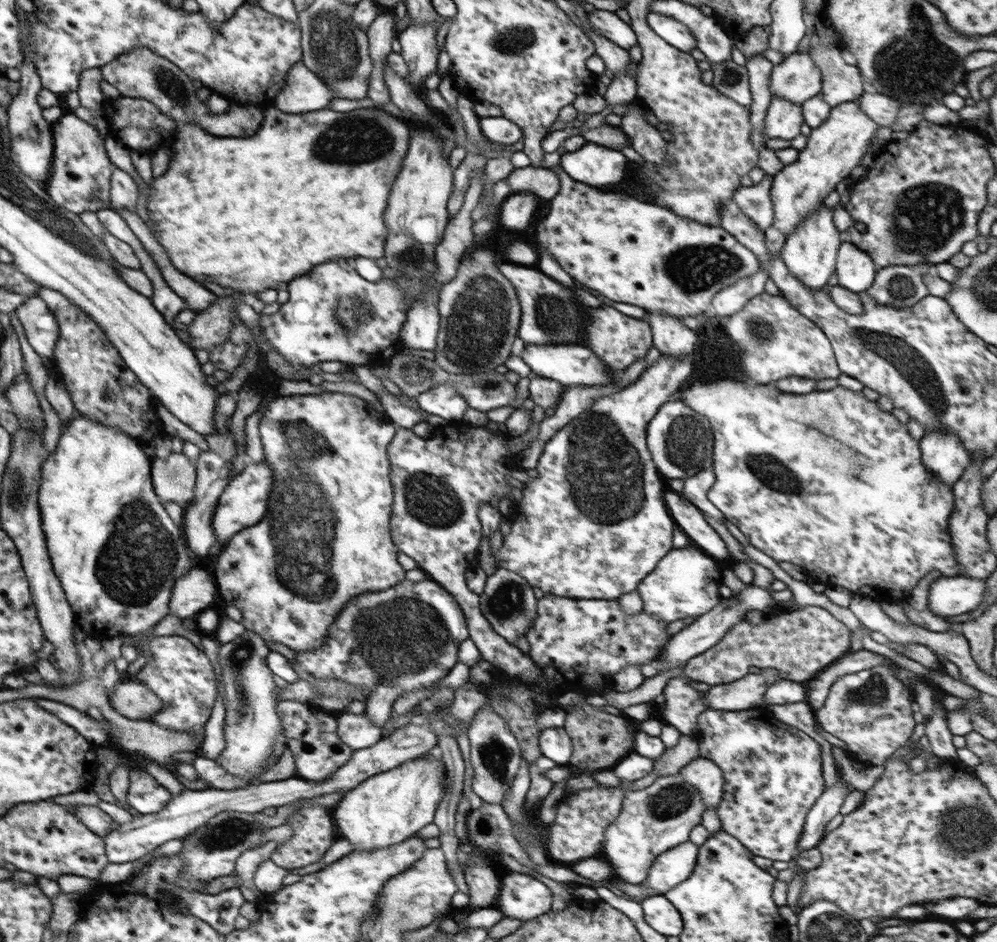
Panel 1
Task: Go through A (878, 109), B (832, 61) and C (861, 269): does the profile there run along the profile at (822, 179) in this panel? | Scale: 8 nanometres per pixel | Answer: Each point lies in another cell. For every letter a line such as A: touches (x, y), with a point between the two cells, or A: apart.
A: touches (867, 115)
B: touches (844, 102)
C: apart

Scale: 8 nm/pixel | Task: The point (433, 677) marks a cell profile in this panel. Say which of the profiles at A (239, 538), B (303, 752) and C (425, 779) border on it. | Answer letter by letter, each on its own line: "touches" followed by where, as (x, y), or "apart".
A: touches (344, 607)
B: touches (297, 701)
C: apart

